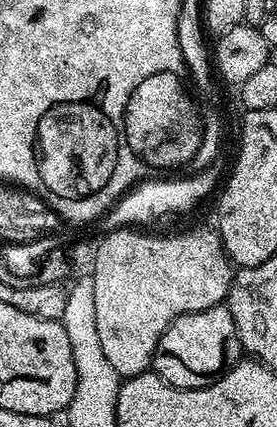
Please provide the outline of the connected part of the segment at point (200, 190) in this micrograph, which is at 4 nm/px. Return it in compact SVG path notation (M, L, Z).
M219 157L213 160L202 171L198 171L194 175L183 176L176 179L150 179L143 183L135 184L125 195L115 203L106 214L101 218L100 224L105 232L123 230L129 227L144 227L144 224L150 223L160 217L166 215L174 215L176 213L184 213L194 208L200 201L204 200L214 189L221 184L223 177L225 176L228 163L225 163L225 158Z

